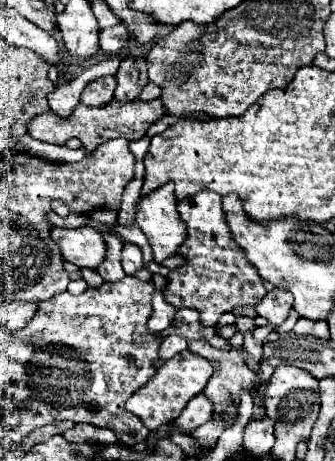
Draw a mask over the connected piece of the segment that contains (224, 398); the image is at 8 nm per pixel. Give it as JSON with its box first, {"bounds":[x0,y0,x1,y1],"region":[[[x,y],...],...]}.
{"bounds":[189,340,255,418],"region":[[[191,340],[189,350],[207,358],[215,368],[213,376],[209,378],[209,382],[203,390],[207,394],[207,398],[211,398],[211,402],[215,404],[217,412],[213,414],[213,418],[223,416],[219,410],[231,408],[233,396],[239,396],[243,390],[251,394],[251,386],[255,382],[255,372],[245,364],[245,360],[237,348],[219,350],[219,348],[213,348],[205,340]]]}

